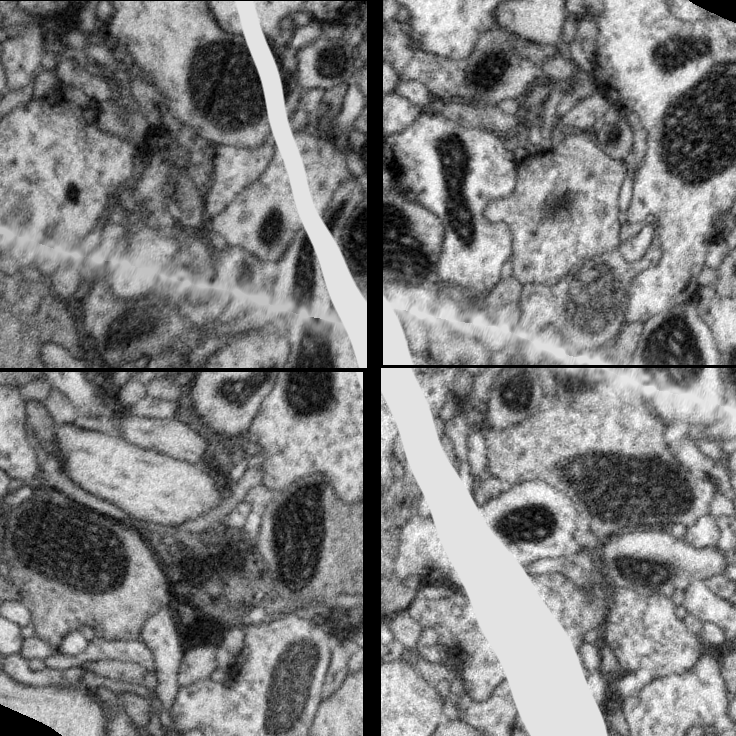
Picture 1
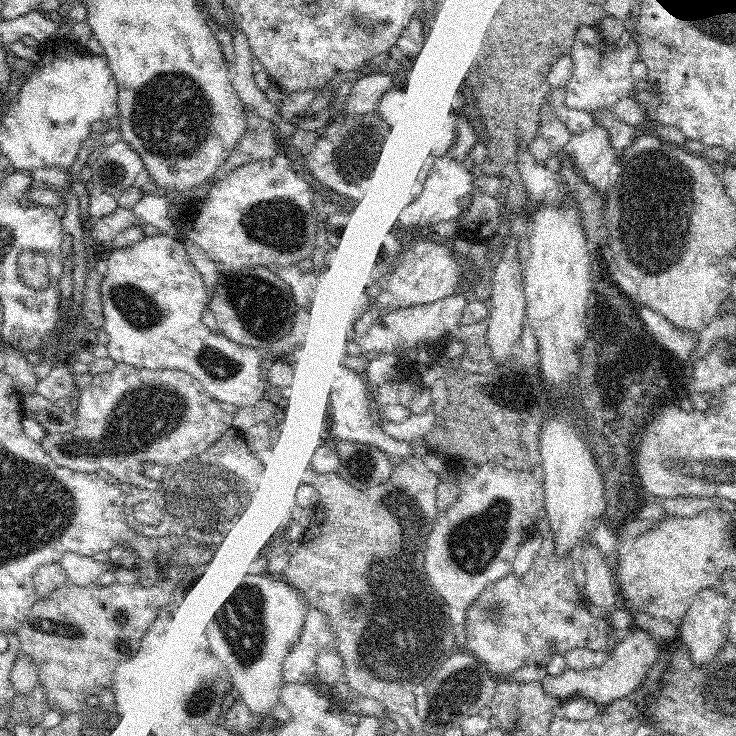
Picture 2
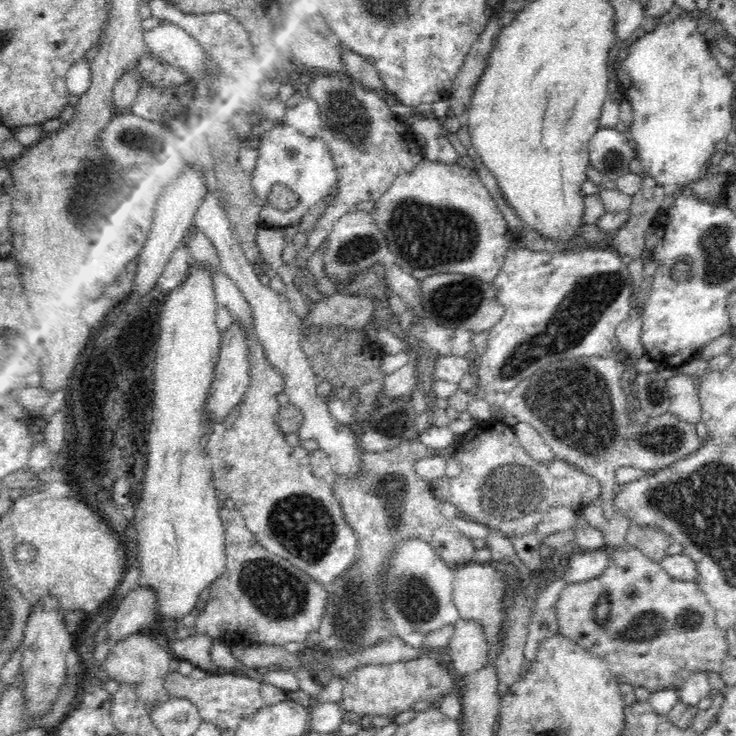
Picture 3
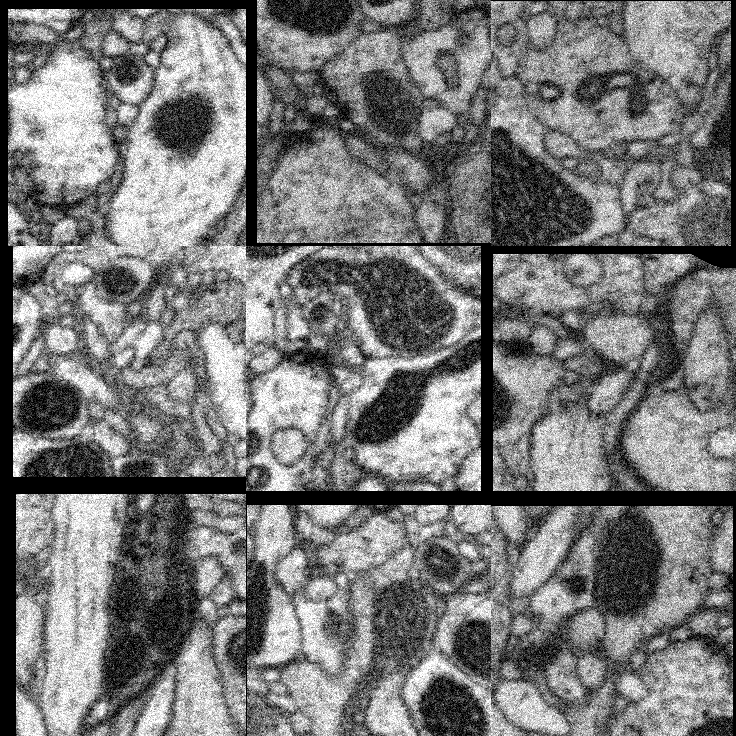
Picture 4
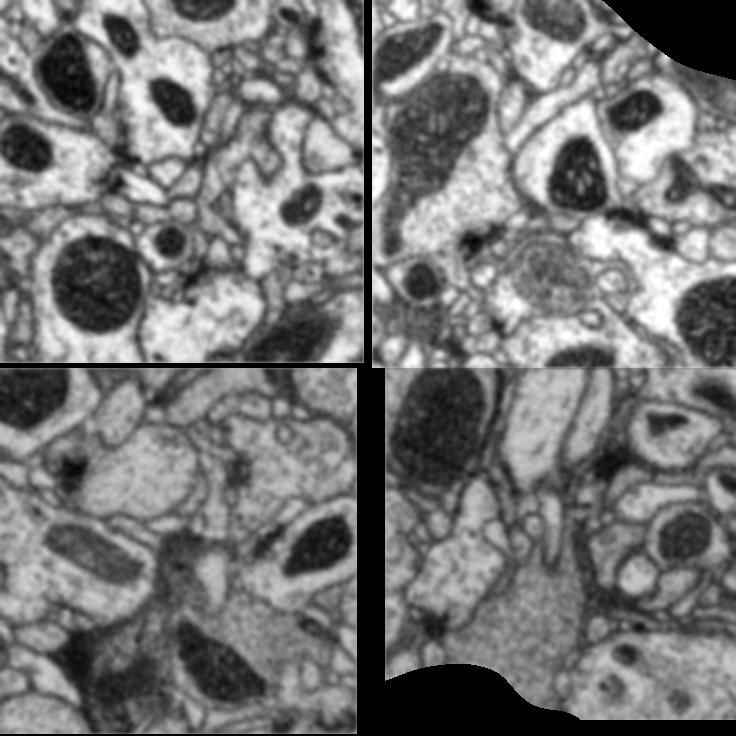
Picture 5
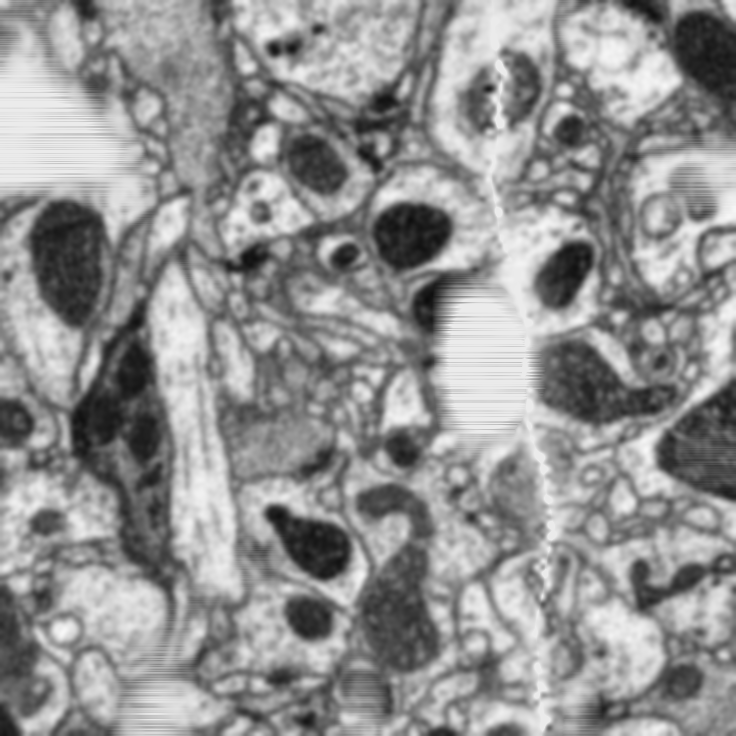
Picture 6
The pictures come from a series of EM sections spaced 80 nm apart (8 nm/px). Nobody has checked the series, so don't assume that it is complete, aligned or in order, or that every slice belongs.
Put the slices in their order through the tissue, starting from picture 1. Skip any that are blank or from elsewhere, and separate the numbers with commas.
1, 5, 2, 6, 4, 3

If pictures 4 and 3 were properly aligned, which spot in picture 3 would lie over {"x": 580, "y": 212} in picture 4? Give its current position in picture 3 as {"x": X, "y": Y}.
{"x": 653, "y": 504}

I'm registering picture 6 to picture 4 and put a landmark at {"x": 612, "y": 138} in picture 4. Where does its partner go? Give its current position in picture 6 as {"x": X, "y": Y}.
{"x": 655, "y": 532}

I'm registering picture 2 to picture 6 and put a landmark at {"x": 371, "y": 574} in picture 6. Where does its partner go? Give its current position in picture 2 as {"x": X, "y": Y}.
{"x": 423, "y": 576}

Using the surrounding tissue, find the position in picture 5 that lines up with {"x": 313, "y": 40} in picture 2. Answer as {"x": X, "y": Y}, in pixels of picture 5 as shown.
{"x": 688, "y": 665}

